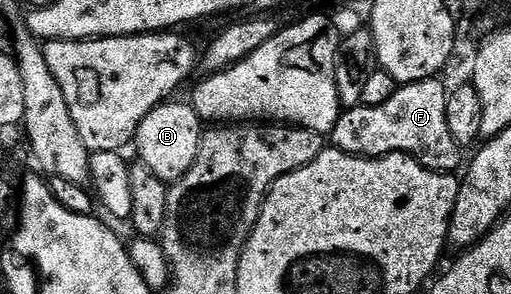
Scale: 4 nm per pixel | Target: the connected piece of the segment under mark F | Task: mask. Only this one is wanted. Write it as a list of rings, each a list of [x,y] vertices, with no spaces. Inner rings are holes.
[[[435,77],[399,86],[384,105],[355,105],[351,111],[350,108],[343,110],[332,132],[333,146],[349,155],[368,159],[379,159],[385,155],[410,155],[433,171],[457,172],[464,151],[448,129],[447,94],[447,84]]]

